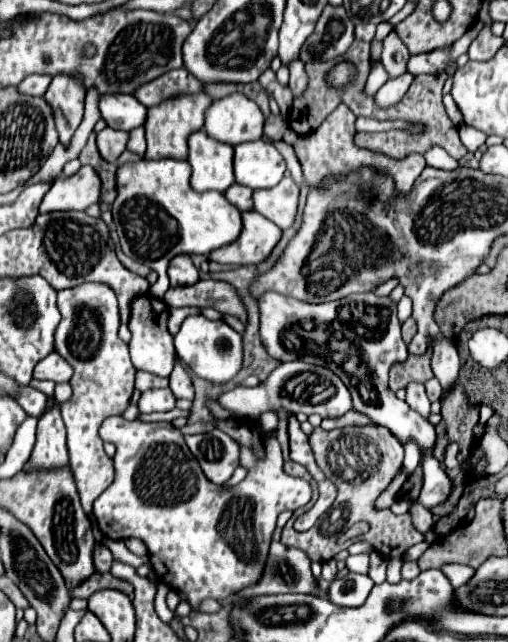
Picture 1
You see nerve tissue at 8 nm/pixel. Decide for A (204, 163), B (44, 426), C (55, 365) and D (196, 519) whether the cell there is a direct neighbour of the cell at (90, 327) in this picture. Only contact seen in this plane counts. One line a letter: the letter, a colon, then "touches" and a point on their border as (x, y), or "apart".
A: apart
B: touches (65, 434)
C: touches (66, 362)
D: touches (107, 486)

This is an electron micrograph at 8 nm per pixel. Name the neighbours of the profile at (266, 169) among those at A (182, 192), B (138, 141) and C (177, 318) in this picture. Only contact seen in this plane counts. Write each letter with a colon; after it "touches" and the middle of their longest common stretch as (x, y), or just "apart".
A: apart
B: apart
C: apart

